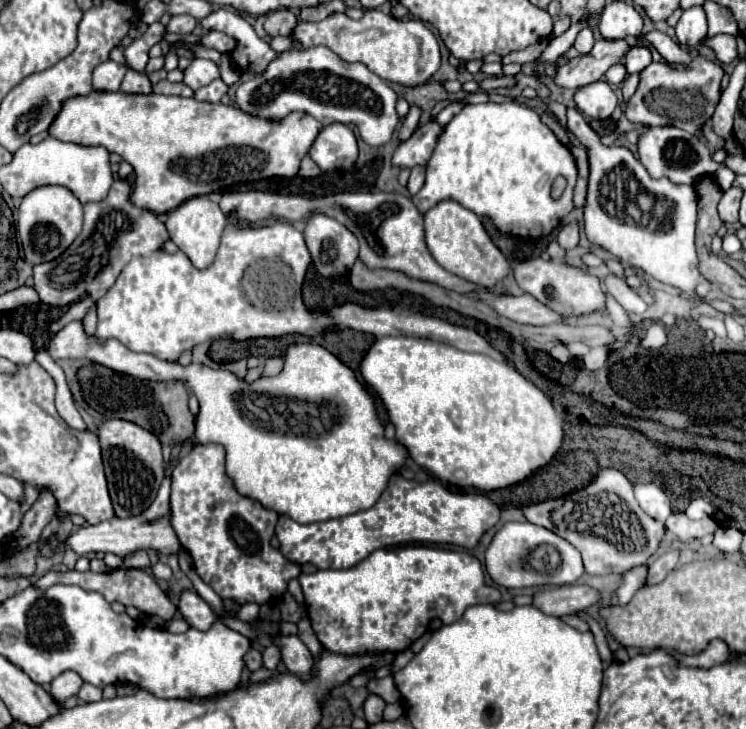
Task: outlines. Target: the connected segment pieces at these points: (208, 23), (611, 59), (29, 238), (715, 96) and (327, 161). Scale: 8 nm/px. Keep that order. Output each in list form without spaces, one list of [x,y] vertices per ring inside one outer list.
[[[221,8],[213,12],[209,18],[203,18],[201,26],[205,30],[225,32],[229,38],[237,40],[237,46],[231,52],[231,60],[243,74],[265,72],[265,68],[281,54],[273,50],[265,40],[261,40],[255,34],[253,26],[233,10]]]
[[[597,40],[593,50],[585,56],[569,60],[565,66],[557,68],[555,82],[563,88],[581,88],[593,84],[605,76],[605,72],[615,64],[625,64],[625,54],[629,44],[621,40]]]
[[[41,186],[31,190],[21,206],[17,232],[21,236],[25,260],[29,264],[41,264],[57,258],[77,238],[83,226],[83,205],[63,186]]]
[[[703,56],[693,58],[689,64],[691,68],[685,72],[673,70],[667,64],[657,64],[649,66],[649,70],[641,72],[641,84],[637,92],[631,96],[625,108],[625,116],[633,124],[641,126],[677,126],[691,130],[693,134],[701,136],[701,126],[705,120],[709,120],[715,112],[715,106],[721,98],[721,78],[723,78],[723,68],[717,62],[709,62]]]
[[[329,124],[313,142],[309,156],[321,170],[349,170],[359,156],[355,132],[347,124]]]

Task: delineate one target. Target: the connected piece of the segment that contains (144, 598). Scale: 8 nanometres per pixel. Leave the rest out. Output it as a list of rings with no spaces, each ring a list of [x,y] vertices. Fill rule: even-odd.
[[[113,570],[107,574],[97,574],[97,572],[47,572],[45,576],[41,576],[35,586],[37,588],[49,588],[53,584],[75,584],[81,586],[87,592],[99,592],[107,602],[121,602],[125,606],[135,606],[139,608],[143,614],[155,614],[163,620],[171,620],[175,614],[175,604],[165,596],[165,592],[159,588],[159,584],[155,582],[153,576],[149,576],[145,570]]]

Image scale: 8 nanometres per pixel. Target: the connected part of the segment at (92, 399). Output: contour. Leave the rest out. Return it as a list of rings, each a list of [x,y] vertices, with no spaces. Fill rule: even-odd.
[[[91,364],[79,370],[79,380],[83,386],[83,396],[97,412],[101,412],[105,418],[123,418],[129,422],[135,422],[137,426],[149,430],[155,434],[161,444],[167,446],[195,446],[195,416],[187,408],[189,392],[181,382],[147,382],[147,380],[135,380],[131,376],[125,376],[123,386],[123,374],[101,366]]]

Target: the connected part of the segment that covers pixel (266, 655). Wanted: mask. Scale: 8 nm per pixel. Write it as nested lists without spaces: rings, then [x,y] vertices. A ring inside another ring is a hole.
[[[269,646],[269,648],[265,648],[265,652],[263,652],[263,666],[267,668],[267,670],[275,670],[275,666],[279,664],[279,660],[281,660],[281,656],[279,656],[279,648],[277,646]]]

